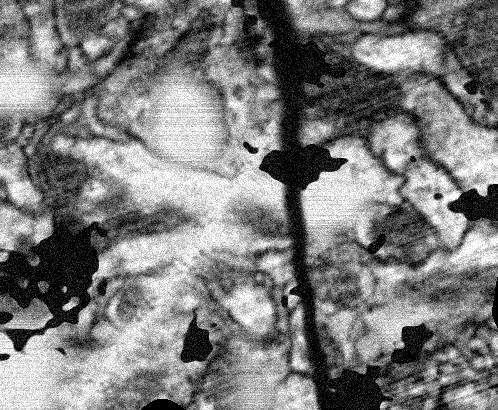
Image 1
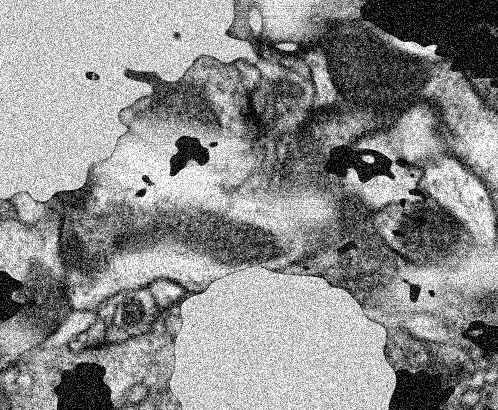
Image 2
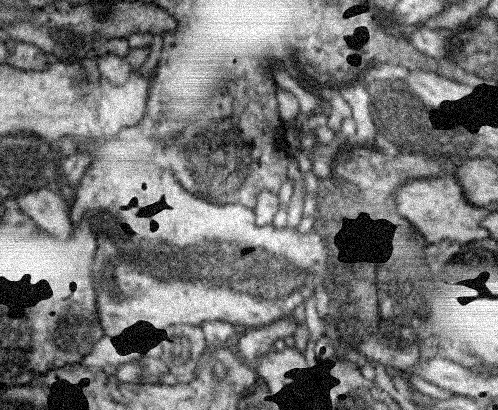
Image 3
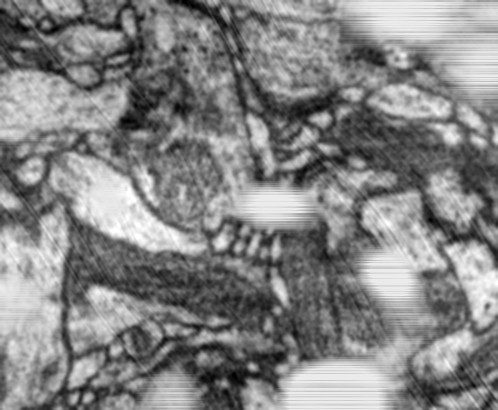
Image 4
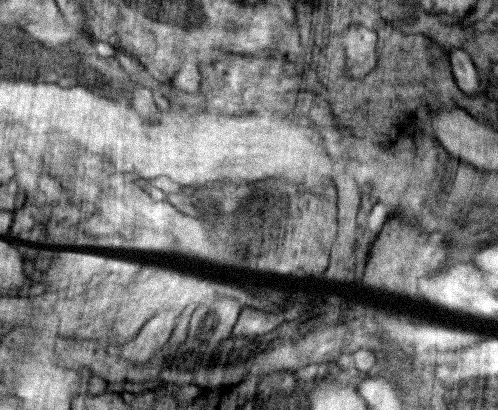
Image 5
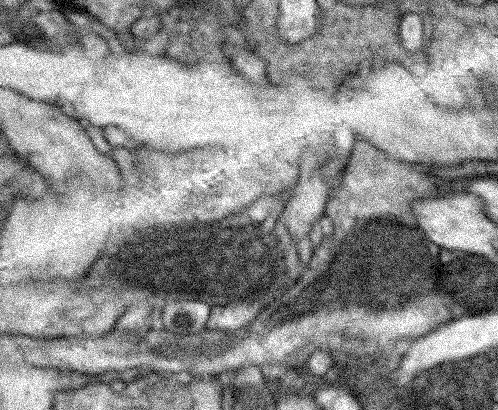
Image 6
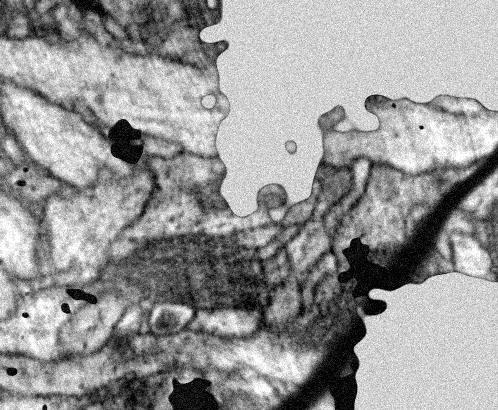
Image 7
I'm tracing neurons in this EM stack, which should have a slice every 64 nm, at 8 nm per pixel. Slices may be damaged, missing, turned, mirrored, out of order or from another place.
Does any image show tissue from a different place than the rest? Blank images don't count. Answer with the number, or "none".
none

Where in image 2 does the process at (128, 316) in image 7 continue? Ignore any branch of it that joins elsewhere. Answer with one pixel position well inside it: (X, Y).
(79, 321)

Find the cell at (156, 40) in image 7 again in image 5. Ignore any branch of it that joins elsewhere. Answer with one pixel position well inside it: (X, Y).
(192, 104)

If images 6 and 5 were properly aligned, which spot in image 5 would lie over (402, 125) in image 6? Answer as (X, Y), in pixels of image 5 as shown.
(435, 193)

